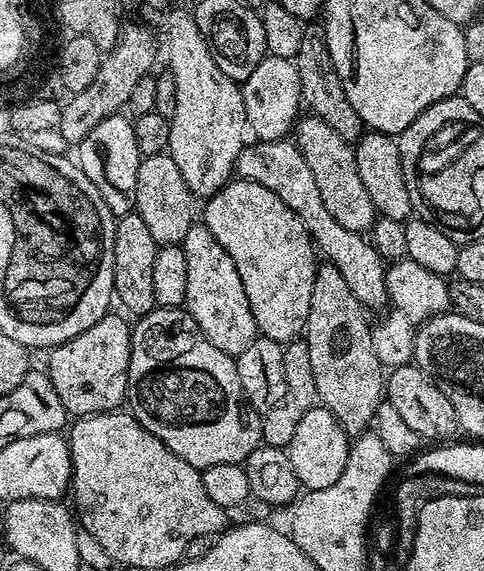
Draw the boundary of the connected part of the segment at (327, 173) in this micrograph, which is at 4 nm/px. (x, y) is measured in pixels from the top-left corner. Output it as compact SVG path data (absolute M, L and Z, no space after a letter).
M313 114L303 115L297 121L296 136L297 132L296 145L301 150L304 161L308 162L313 177L316 178L317 189L320 190L325 209L346 230L361 234L369 233L374 225L376 213L372 206L372 198L368 198L368 190L364 190L364 181L356 171L354 144L340 138L336 130L332 130Z

